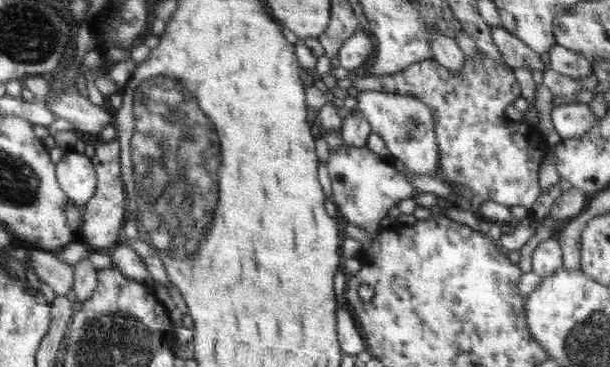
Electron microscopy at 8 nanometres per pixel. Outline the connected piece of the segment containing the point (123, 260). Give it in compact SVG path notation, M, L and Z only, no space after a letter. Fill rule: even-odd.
M119 243L111 253L111 267L141 284L154 285L155 281L146 268L142 257L129 244Z

